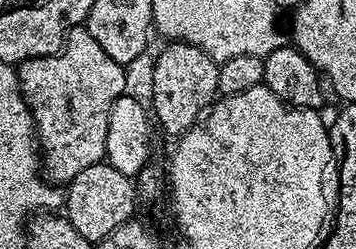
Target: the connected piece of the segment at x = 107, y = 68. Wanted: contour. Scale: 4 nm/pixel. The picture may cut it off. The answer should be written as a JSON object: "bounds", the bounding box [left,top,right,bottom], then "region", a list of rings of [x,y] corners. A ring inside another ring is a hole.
{"bounds":[17,27,128,183],"region":[[[76,27],[67,32],[63,48],[52,57],[38,57],[21,61],[17,66],[19,86],[23,97],[31,109],[35,120],[35,136],[39,138],[41,150],[41,169],[52,182],[69,183],[85,167],[100,164],[105,158],[105,135],[109,131],[109,111],[113,111],[113,103],[128,92],[127,73],[124,66],[119,65],[97,44],[97,39],[89,35],[86,27]]]}

